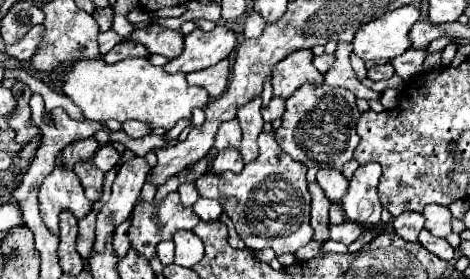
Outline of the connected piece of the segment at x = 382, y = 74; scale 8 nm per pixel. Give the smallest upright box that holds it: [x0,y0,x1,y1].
[367,63,393,81]

